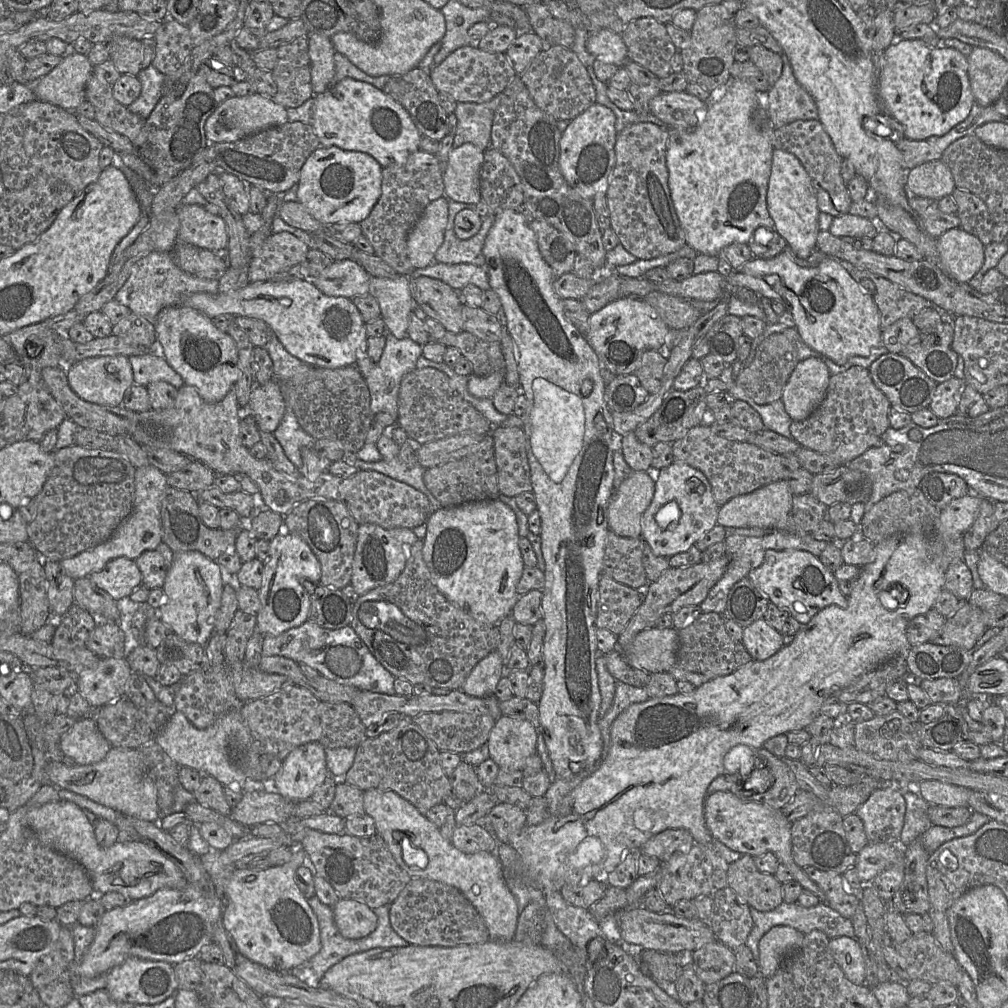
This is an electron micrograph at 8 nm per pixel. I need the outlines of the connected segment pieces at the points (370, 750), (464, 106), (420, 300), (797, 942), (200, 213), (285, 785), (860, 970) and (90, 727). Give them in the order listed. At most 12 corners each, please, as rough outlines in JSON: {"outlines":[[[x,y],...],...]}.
{"outlines":[[[411,719],[362,741],[345,783],[425,815],[453,788]],[[503,93],[484,103],[459,102],[453,147],[491,144]],[[427,276],[411,278],[414,304],[446,331],[464,330],[459,292]],[[791,926],[772,927],[759,942],[759,965],[771,977],[803,945]],[[197,204],[176,214],[178,243],[225,251],[227,227]],[[311,742],[285,758],[270,786],[309,800],[327,776],[325,748]],[[855,938],[830,939],[830,952],[849,981],[863,985],[866,962]],[[94,717],[78,719],[60,750],[77,765],[103,760],[111,745]]]}

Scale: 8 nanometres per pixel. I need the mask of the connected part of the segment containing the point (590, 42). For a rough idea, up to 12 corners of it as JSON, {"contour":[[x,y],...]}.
{"contour":[[590,32],[587,51],[597,59],[624,67],[629,60],[620,34]]}

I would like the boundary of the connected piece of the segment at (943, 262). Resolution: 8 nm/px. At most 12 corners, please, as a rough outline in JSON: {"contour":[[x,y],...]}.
{"contour":[[960,227],[940,236],[941,269],[968,283],[985,246]]}

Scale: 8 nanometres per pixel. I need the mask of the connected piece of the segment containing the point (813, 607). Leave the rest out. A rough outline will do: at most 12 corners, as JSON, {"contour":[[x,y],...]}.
{"contour":[[767,549],[747,577],[802,625],[847,606],[834,573],[804,550]]}

